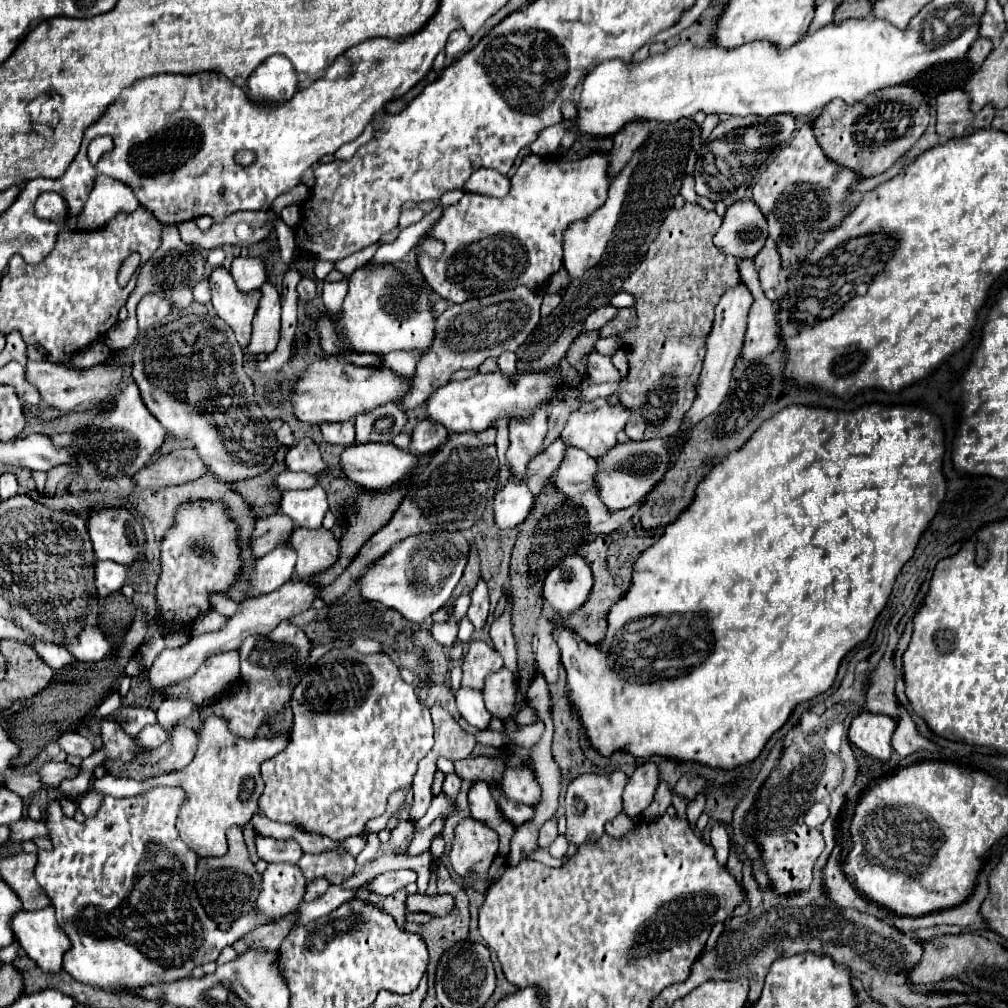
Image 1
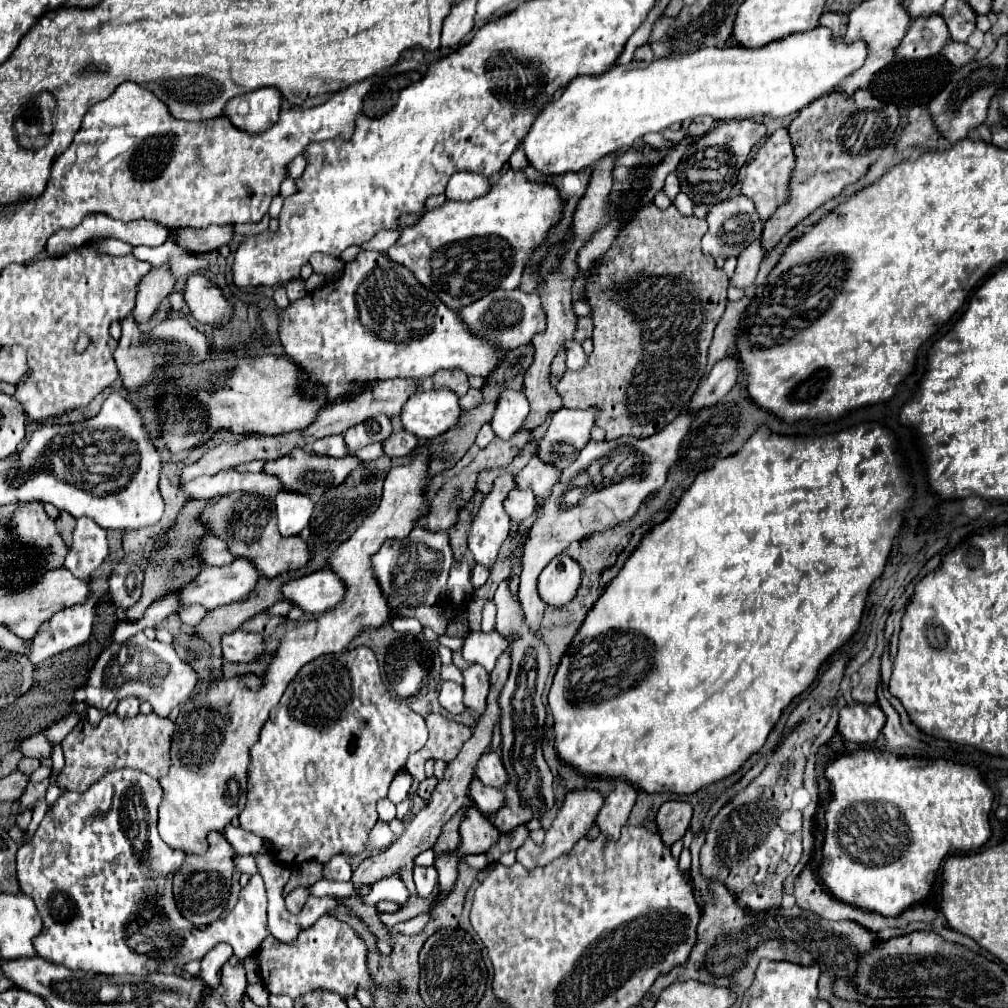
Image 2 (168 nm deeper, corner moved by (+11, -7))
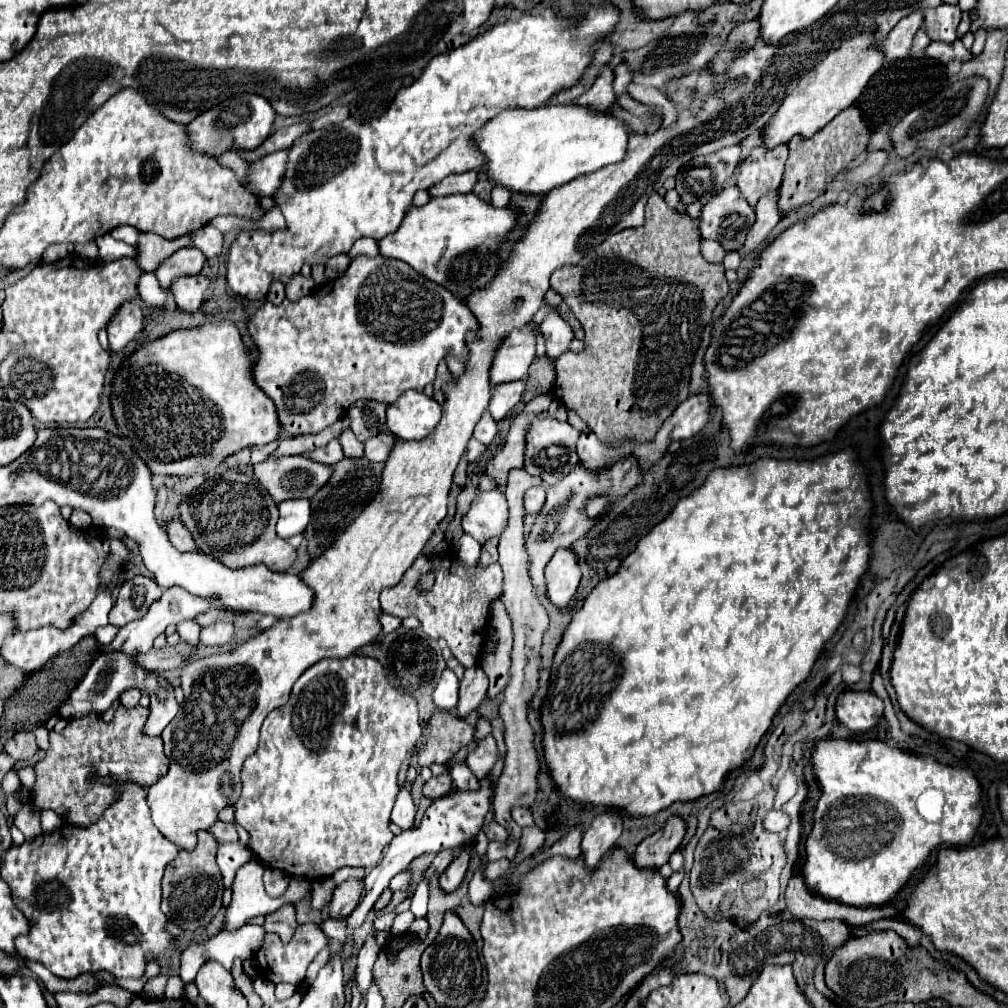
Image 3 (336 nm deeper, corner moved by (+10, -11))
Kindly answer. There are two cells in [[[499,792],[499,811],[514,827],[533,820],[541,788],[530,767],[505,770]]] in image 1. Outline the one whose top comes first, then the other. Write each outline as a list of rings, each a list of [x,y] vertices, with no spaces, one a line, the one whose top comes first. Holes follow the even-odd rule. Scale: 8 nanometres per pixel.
[[[530,767],[523,769],[508,769],[502,775],[502,781],[499,783],[500,794],[518,802],[536,809],[540,803],[541,788],[534,777]]]
[[[500,794],[498,805],[501,815],[505,817],[505,819],[508,819],[514,827],[526,824],[528,821],[533,820],[535,815],[534,808],[513,802],[513,800],[509,800],[509,798],[506,798],[506,796],[502,794]]]

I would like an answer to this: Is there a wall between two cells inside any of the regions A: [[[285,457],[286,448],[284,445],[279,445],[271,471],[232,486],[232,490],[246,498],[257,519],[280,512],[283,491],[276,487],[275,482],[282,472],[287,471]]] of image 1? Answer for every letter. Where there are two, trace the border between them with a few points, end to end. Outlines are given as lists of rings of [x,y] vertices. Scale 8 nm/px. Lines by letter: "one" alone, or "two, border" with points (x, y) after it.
A: one

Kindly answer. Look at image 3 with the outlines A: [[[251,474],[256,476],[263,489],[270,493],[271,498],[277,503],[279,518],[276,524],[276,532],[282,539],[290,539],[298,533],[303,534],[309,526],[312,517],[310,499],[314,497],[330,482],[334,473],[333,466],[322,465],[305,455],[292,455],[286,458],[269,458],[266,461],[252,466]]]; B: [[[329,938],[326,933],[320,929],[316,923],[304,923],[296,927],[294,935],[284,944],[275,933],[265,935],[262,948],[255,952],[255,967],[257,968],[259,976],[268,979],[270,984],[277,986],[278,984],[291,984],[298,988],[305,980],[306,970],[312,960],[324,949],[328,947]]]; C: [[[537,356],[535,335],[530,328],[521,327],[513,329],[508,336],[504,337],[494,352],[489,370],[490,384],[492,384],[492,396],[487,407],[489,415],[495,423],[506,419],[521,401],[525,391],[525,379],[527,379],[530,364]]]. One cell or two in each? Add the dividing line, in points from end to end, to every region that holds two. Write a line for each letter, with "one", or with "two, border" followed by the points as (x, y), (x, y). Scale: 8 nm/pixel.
A: two, border (308, 500), (302, 497), (287, 498), (277, 504)
B: one
C: two, border (524, 380), (518, 379), (502, 382), (493, 387)

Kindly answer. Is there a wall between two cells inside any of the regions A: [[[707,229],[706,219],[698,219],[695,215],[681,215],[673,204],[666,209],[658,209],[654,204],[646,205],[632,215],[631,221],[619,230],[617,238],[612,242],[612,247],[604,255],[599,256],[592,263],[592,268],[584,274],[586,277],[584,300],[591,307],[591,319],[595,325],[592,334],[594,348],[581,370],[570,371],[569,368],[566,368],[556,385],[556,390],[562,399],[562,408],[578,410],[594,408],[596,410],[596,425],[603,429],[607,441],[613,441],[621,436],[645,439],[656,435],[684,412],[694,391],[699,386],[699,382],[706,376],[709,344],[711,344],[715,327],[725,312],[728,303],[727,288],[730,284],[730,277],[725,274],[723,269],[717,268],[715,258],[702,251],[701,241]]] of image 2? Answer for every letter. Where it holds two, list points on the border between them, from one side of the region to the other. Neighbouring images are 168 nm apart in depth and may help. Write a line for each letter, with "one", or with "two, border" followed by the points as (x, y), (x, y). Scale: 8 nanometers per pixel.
A: one

